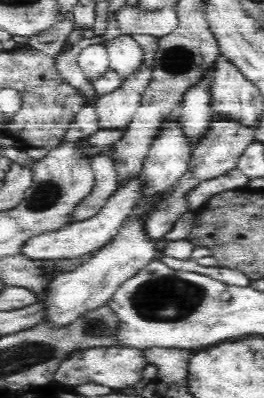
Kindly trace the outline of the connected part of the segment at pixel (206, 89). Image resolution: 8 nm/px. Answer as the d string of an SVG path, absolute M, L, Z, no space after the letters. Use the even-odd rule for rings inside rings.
M223 55L218 56L206 68L206 72L195 84L184 90L178 102L173 122L178 125L178 131L188 141L190 154L200 141L207 139L207 134L213 125L213 118L216 117L213 108L213 88L220 59L224 59Z

